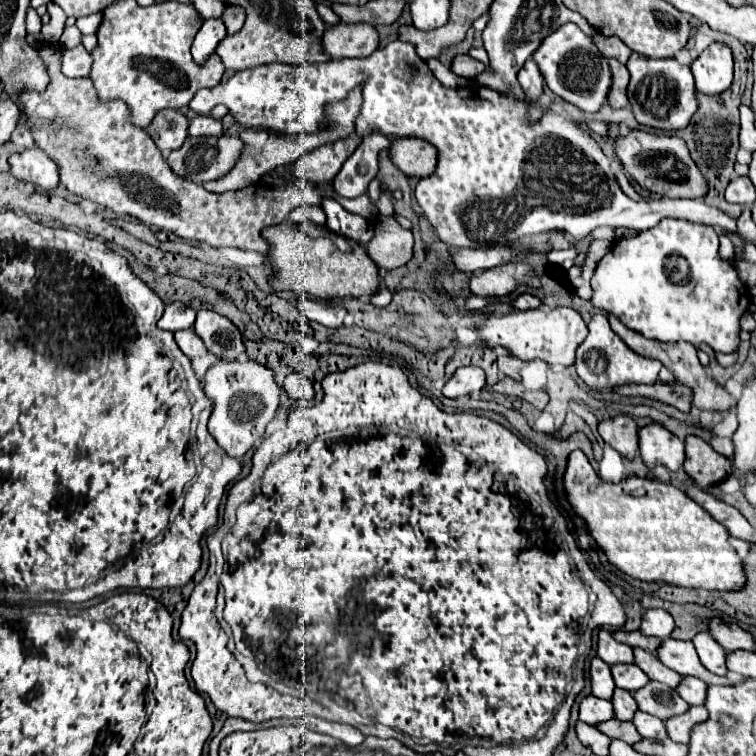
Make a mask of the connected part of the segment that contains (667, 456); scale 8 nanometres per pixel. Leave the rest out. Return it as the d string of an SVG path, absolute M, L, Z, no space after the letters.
M658 422L640 428L638 442L640 442L640 458L648 468L654 468L658 464L668 466L670 470L682 468L684 462L682 440L668 428L658 426Z

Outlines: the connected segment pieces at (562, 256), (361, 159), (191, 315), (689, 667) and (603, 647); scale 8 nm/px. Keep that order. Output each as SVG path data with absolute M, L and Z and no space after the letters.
M574 248L565 249L565 250L548 250L548 252L544 252L544 256L546 256L546 260L548 262L561 265L566 258L575 258L578 252Z
M374 134L362 138L354 154L344 162L334 178L334 192L344 198L354 198L366 192L378 172L378 152L390 146L390 138Z
M170 302L170 304L166 304L162 318L158 320L158 328L170 330L170 332L184 330L194 324L194 318L196 318L196 310L188 308L182 302Z
M666 638L662 640L660 650L656 650L656 656L664 666L668 666L670 670L676 670L682 676L696 676L706 684L730 684L728 678L712 674L700 664L692 642Z
M608 630L598 632L598 656L606 664L618 664L618 662L634 662L634 654L630 646L624 646L622 642L616 642Z

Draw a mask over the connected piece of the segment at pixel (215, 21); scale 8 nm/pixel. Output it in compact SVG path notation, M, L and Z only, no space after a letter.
M208 18L204 20L202 28L198 30L194 42L192 42L192 56L196 62L204 62L210 54L214 54L214 48L218 42L226 36L226 26L220 18Z

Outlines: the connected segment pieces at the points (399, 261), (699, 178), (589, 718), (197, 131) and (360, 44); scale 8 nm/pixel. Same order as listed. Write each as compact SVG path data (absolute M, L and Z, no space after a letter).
M378 216L376 234L368 244L368 256L378 268L392 270L404 266L412 258L414 238L412 232L402 228L394 218Z
M630 130L626 136L616 138L614 152L620 158L624 172L652 194L666 198L700 198L706 194L706 180L692 162L682 138L658 136L646 130Z
M590 694L580 702L580 720L582 722L596 726L598 722L604 722L610 718L614 718L614 710L612 710L610 700L600 700Z
M196 116L190 122L188 132L192 136L216 136L216 138L220 138L222 136L222 124L220 124L220 120L212 118L212 116Z
M372 24L326 26L322 38L324 52L334 58L364 58L378 48L378 32Z

